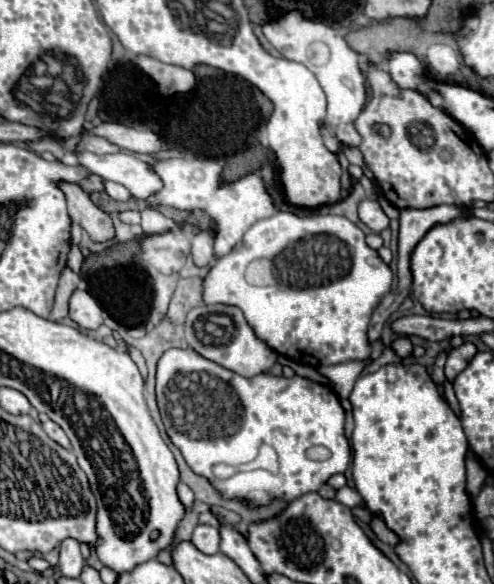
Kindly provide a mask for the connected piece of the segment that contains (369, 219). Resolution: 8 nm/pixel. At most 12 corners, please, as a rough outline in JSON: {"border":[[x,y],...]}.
{"border":[[376,200],[358,206],[360,220],[374,232],[388,228],[388,216]]}

